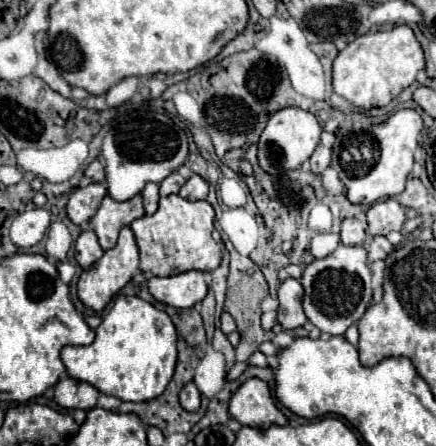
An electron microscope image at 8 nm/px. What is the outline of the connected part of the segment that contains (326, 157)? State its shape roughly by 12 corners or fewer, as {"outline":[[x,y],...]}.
{"outline":[[317,146],[311,156],[311,172],[323,174],[331,164],[331,150]]}

